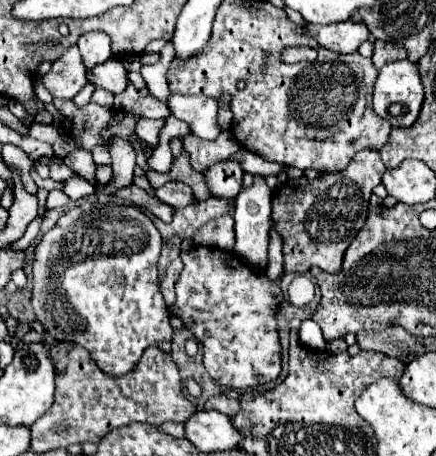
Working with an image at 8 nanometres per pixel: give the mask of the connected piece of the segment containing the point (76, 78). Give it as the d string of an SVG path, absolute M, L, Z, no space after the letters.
M76 47L66 49L64 55L52 63L52 69L42 75L42 83L54 99L72 99L84 87L84 79L86 71Z

